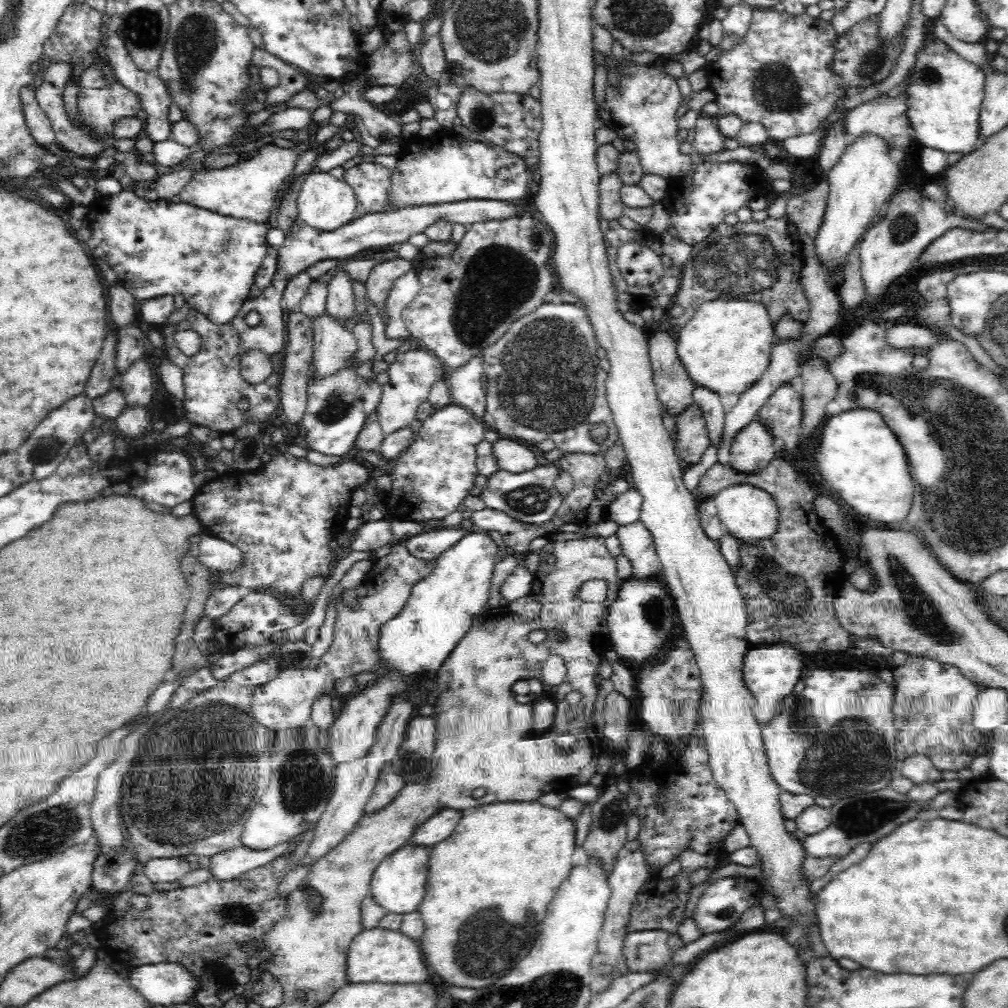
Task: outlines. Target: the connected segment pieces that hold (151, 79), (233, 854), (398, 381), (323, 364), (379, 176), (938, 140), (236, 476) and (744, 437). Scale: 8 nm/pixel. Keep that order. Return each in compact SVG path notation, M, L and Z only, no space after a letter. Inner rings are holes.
M116 33L109 36L104 36L104 45L106 46L105 56L109 59L109 66L113 70L113 75L119 83L124 85L128 90L137 93L138 102L141 110L147 114L147 119L144 120L142 133L148 136L152 142L159 143L169 138L169 128L171 122L168 120L168 107L172 100L170 98L168 89L164 86L158 73L148 73L134 64L129 52L124 48L124 44L120 42L120 38L116 38Z
M284 842L256 851L240 844L236 848L212 856L210 872L216 880L232 880L244 872L269 864L278 856L287 855L293 847L292 842Z
M415 346L406 353L398 353L395 360L389 364L387 372L388 383L382 386L382 396L375 410L385 435L412 424L416 411L420 408L420 404L428 399L432 386L438 380L446 379L448 370L436 355L427 349Z
M323 316L312 319L314 330L313 372L316 379L326 379L336 374L346 360L357 351L357 342L350 327L336 319Z
M366 158L362 163L344 170L342 178L348 186L354 189L357 206L355 218L376 212L388 210L389 188L391 185L391 170L374 163L370 158Z
M929 29L926 33L924 47L904 76L909 94L907 115L914 132L914 143L948 154L960 152L964 156L982 144L978 118L985 95L985 73L939 39L930 38L932 32Z
M281 447L278 453L272 457L270 462L267 464L264 463L258 472L242 474L242 472L236 471L236 469L224 469L213 479L205 481L203 485L197 488L195 495L192 497L192 516L194 516L195 520L200 520L200 525L205 528L204 534L233 544L234 546L237 546L242 553L242 564L233 571L220 571L218 584L220 584L220 586L236 586L238 588L246 587L248 590L254 592L274 590L274 592L277 592L276 595L282 597L282 599L292 601L298 598L298 594L300 594L300 590L302 590L302 584L304 584L308 578L314 578L314 576L320 575L328 577L330 565L335 561L335 551L330 548L328 542L345 531L345 523L349 518L348 509L351 507L350 497L357 488L360 488L361 484L364 484L369 479L370 471L371 468L366 463L361 464L352 460L344 462L341 461L341 459L336 460L333 464L326 465L326 467L321 467L320 465L310 463L306 457L293 457L284 447Z
M757 416L735 434L730 454L729 466L736 472L758 472L780 456L769 428Z

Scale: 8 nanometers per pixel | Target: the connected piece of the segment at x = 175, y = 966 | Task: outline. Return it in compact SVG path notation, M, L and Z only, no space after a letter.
M160 962L129 969L128 982L150 1004L188 1004L200 990L200 978L178 963Z

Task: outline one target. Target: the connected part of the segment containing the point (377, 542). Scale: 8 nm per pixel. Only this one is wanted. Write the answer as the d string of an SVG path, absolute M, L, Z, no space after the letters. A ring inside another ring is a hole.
M363 518L360 528L355 532L348 548L354 552L374 552L388 543L395 542L392 532L392 518L371 522Z

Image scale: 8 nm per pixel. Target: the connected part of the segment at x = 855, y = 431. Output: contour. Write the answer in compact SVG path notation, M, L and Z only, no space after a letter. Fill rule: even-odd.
M857 408L826 419L822 424L820 438L815 443L814 460L821 476L848 506L852 506L860 516L868 516L874 522L902 522L912 506L914 484L908 474L907 456L904 456L903 446L896 438L880 413L868 408Z

